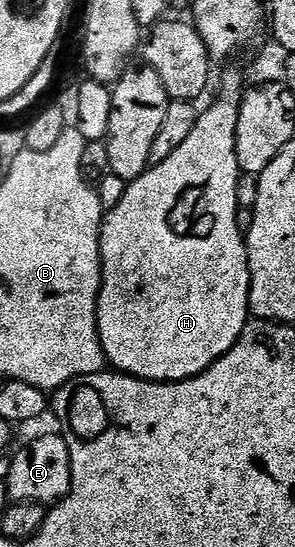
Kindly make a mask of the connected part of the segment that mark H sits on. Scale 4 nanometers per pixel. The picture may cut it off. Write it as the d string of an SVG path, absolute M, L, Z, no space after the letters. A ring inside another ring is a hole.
M227 74L223 78L223 91L218 91L217 97L212 102L210 109L202 111L197 125L188 138L181 143L181 148L165 160L165 164L151 166L139 178L126 183L123 195L119 198L119 203L115 207L108 209L103 215L103 227L99 243L101 244L101 260L103 261L103 283L99 293L99 303L97 304L97 322L99 335L101 336L101 346L105 352L108 363L116 371L129 374L132 378L144 378L146 382L180 382L189 380L205 368L209 368L241 336L241 332L247 327L251 312L251 273L249 272L249 260L247 259L247 244L244 231L239 230L239 201L237 200L237 188L241 171L237 158L237 124L241 95L244 93L244 75Z

